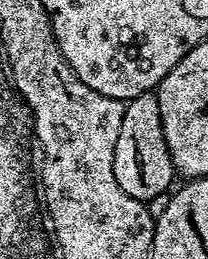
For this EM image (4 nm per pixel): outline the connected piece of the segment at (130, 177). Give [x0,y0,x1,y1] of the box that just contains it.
[116,92,176,203]

